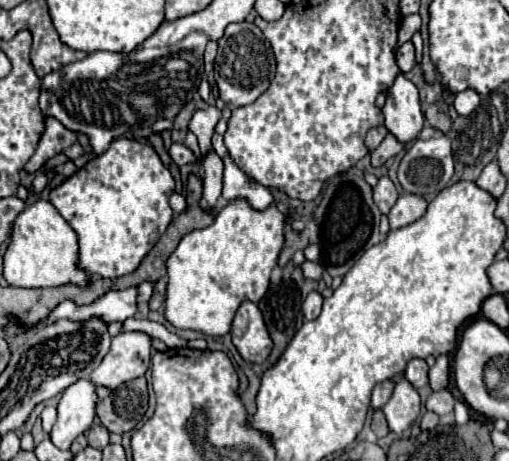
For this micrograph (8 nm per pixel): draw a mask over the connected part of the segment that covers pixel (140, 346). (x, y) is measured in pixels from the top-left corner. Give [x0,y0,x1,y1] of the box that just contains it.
[91,331,166,389]

